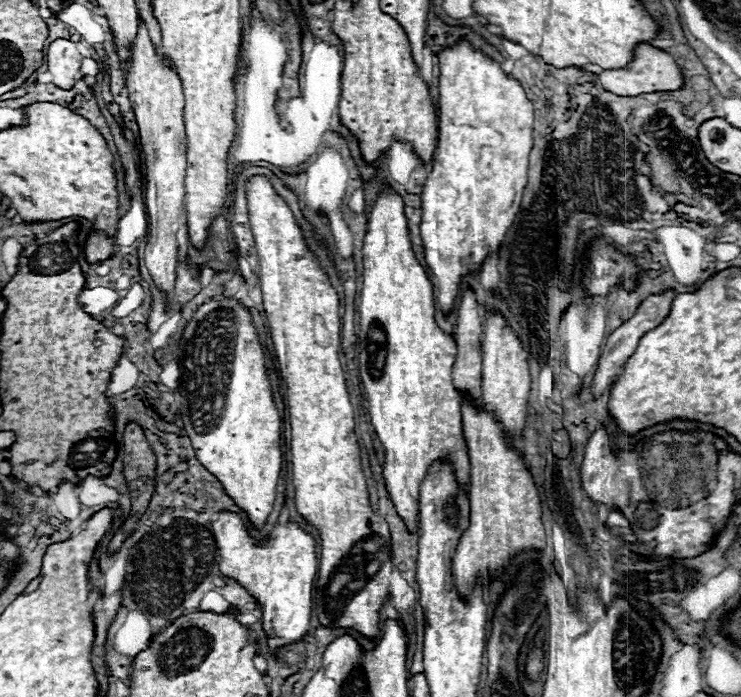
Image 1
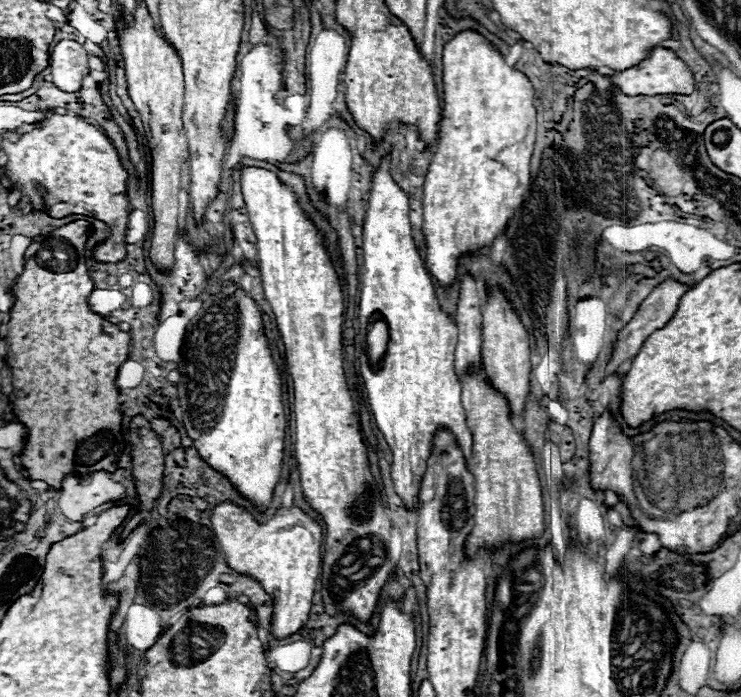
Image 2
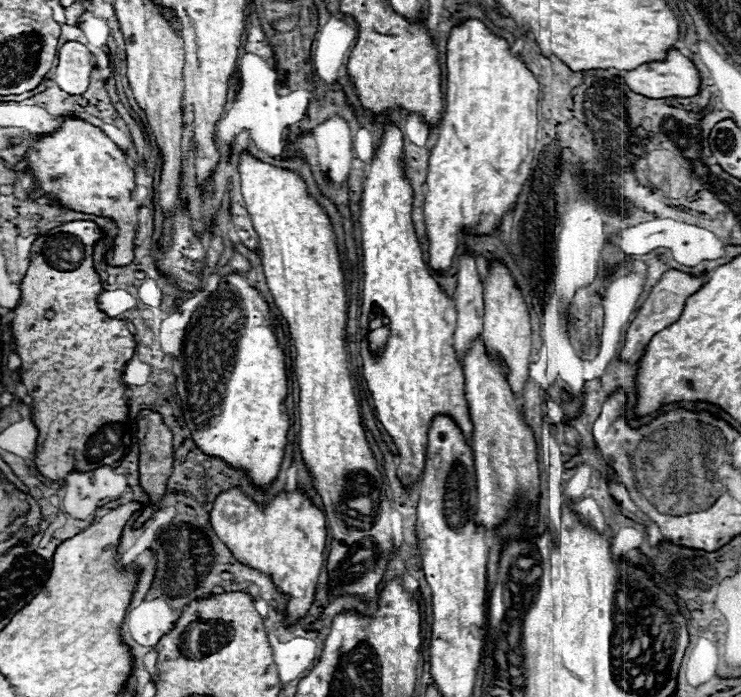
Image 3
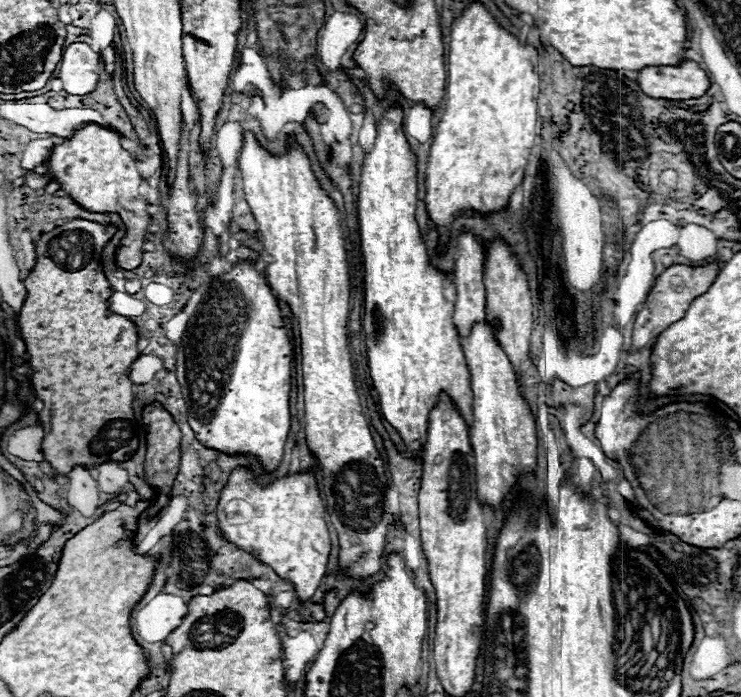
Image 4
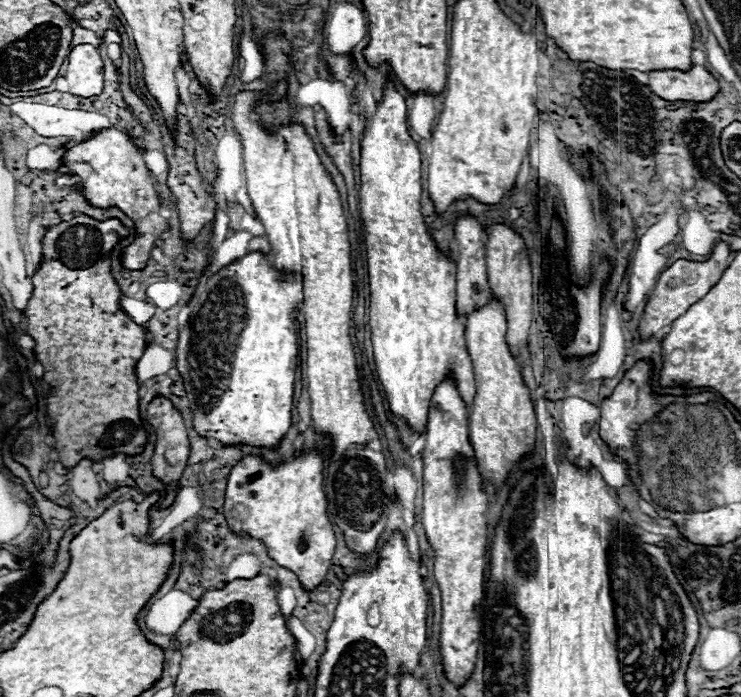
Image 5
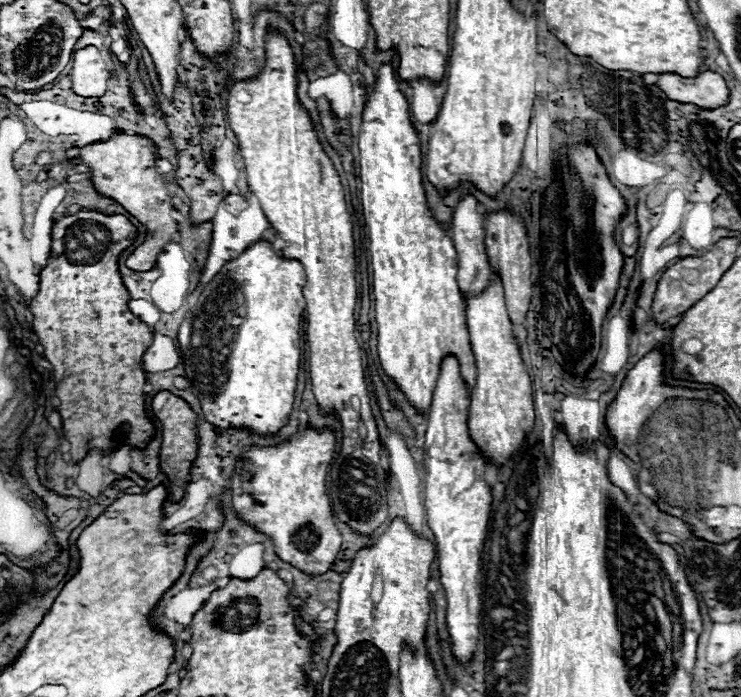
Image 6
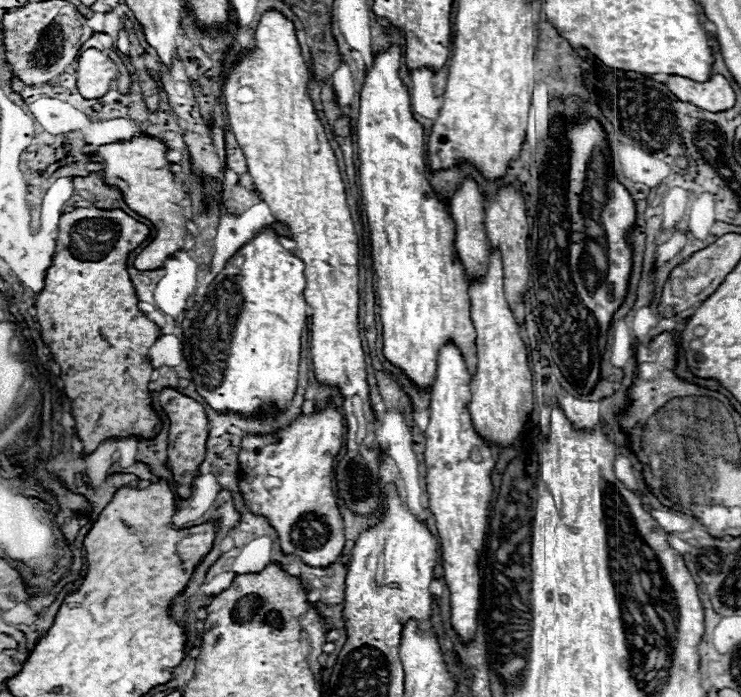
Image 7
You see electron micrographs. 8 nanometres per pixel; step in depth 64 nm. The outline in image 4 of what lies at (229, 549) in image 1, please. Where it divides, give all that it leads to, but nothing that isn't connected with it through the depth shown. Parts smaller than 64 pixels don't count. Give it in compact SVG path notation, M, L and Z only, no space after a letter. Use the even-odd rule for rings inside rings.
M238 468L220 492L216 518L220 534L270 566L282 580L288 580L302 604L314 596L328 566L330 532L326 508L312 474L288 474L270 484L258 484L248 468Z

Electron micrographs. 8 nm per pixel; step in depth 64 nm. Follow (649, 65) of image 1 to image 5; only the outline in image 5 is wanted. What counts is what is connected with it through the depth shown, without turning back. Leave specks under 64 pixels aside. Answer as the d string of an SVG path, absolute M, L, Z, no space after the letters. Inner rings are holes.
M692 64L690 70L650 70L648 84L652 94L674 100L692 100L706 102L718 92L716 78L698 64Z

